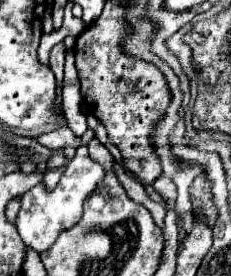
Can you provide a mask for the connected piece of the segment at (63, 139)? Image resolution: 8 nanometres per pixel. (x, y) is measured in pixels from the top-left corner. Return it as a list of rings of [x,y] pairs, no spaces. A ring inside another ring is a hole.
[[[63,127],[63,129],[57,129],[57,131],[51,131],[51,133],[43,133],[37,137],[39,143],[43,143],[45,147],[51,147],[51,149],[59,149],[59,147],[77,147],[81,145],[81,139],[77,139],[71,129]]]

